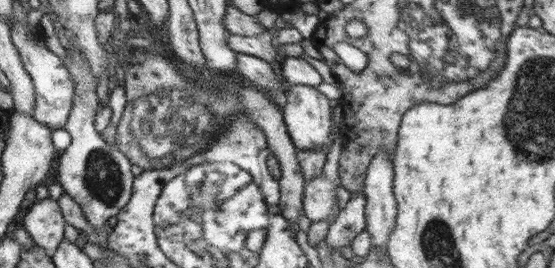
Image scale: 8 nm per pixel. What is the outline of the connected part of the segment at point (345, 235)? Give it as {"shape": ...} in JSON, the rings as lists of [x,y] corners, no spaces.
{"shape":[[[354,191],[344,208],[339,210],[334,222],[330,224],[326,237],[332,252],[350,245],[354,237],[367,228],[365,204],[365,195],[360,191]]]}

